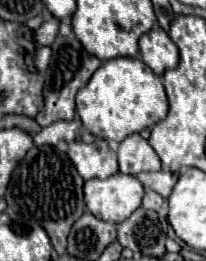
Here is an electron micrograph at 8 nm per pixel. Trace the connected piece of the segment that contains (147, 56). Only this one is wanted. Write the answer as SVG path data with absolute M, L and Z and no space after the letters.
M154 26L150 32L142 34L138 46L144 64L148 64L158 76L178 66L178 48L170 40L170 36L164 30L160 30L160 26Z

